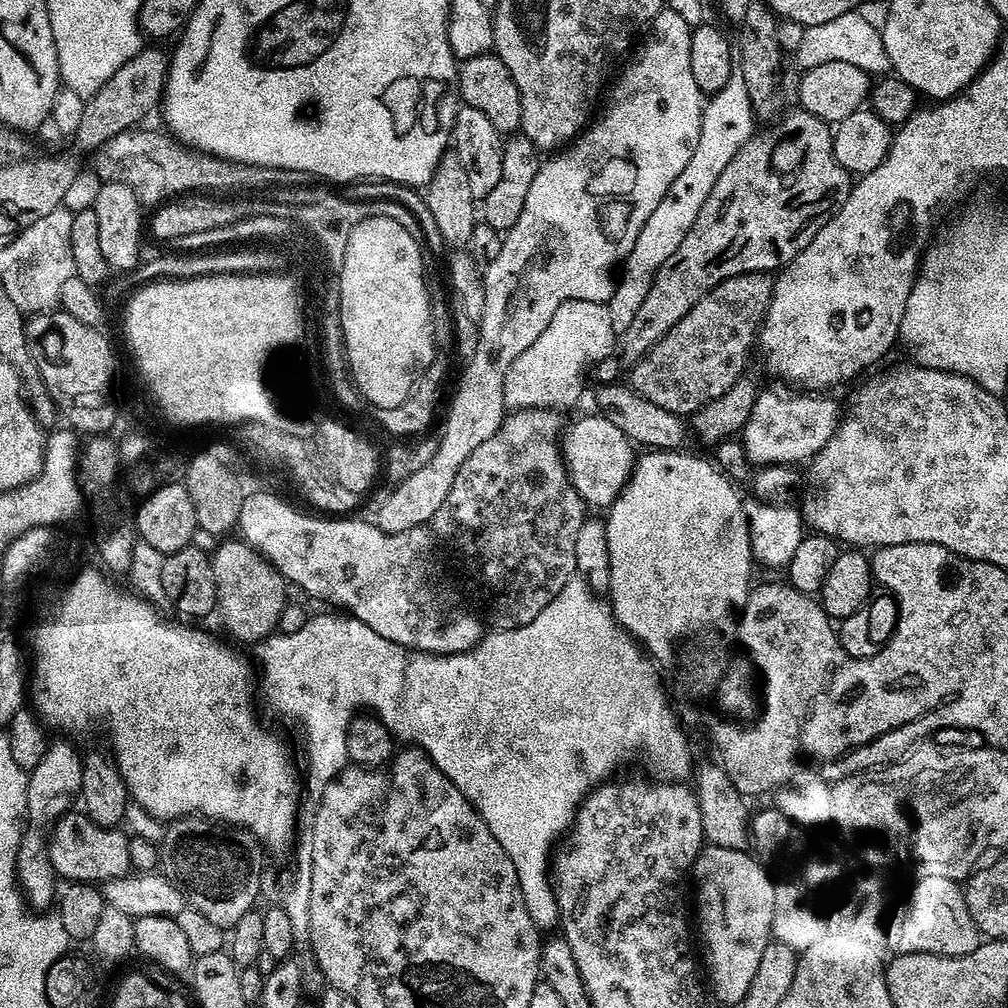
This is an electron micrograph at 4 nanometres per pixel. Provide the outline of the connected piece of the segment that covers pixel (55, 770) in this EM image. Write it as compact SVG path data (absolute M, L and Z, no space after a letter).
M67 739L53 741L42 756L42 761L38 762L38 766L32 768L28 775L27 810L16 859L16 877L28 906L38 912L49 909L46 907L51 902L53 905L58 892L58 877L49 858L48 836L53 824L73 807L82 782L83 759L79 750L77 752L64 740Z

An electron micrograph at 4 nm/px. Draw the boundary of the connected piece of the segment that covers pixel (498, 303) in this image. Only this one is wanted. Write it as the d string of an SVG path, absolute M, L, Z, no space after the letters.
M670 7L661 10L647 29L648 41L641 46L636 57L631 57L632 64L623 65L625 68L624 73L623 68L619 73L620 81L618 76L611 85L607 97L609 108L604 116L597 115L579 139L549 155L552 157L545 159L534 174L534 182L530 182L530 191L526 194L522 214L518 214L518 222L503 233L498 256L483 265L484 309L478 321L478 346L474 356L463 365L464 373L448 404L444 433L440 432L438 436L438 450L434 451L426 466L409 471L408 477L391 489L393 492L381 502L374 517L377 528L384 532L405 532L407 528L427 525L434 514L438 514L438 506L446 502L446 494L450 494L450 486L454 484L462 462L466 462L466 458L470 458L470 454L482 446L482 442L486 442L498 426L502 426L506 415L503 378L507 368L542 334L560 303L585 299L586 302L607 304L611 300L617 282L614 273L630 254L630 246L634 246L638 230L642 230L646 218L654 214L658 202L666 198L670 182L682 174L686 162L690 162L690 157L694 155L694 146L698 146L704 104L698 82L694 82L694 73L690 71L692 29L686 19Z

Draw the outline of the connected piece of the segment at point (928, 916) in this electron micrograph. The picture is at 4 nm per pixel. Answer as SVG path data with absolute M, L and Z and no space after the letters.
M930 876L919 877L915 881L912 893L908 896L908 905L900 912L896 921L891 921L890 931L886 936L896 954L938 954L939 956L965 956L974 951L982 942L982 933L975 926L952 928L952 888L946 880L933 880Z

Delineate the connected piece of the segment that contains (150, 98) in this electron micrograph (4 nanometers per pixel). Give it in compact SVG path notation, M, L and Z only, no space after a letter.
M144 46L126 66L118 66L112 77L103 84L93 96L84 101L82 114L82 127L78 133L78 140L95 148L113 138L116 134L128 128L137 127L140 120L152 107L161 103L164 94L164 83L168 77L168 62L170 59L167 51L163 52L160 46Z

